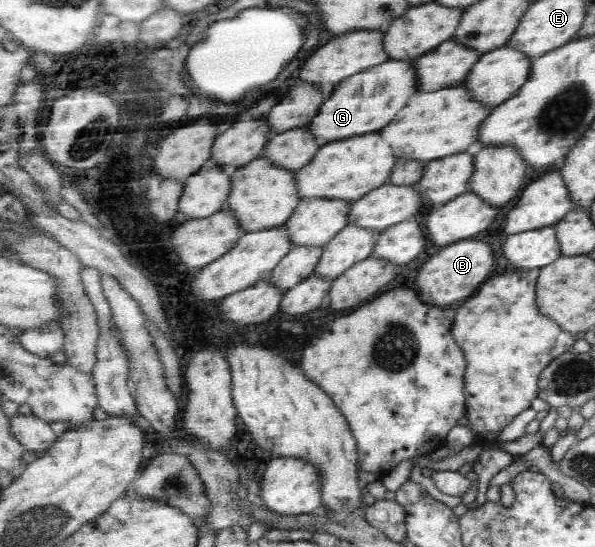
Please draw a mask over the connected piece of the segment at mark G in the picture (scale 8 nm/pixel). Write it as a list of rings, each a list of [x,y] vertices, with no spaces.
[[[391,58],[391,61],[382,66],[344,79],[337,87],[330,90],[327,100],[311,123],[310,129],[313,134],[316,134],[316,139],[326,144],[380,132],[380,129],[384,129],[398,117],[398,113],[418,93],[420,89],[418,75],[415,61],[394,61],[394,58]]]

